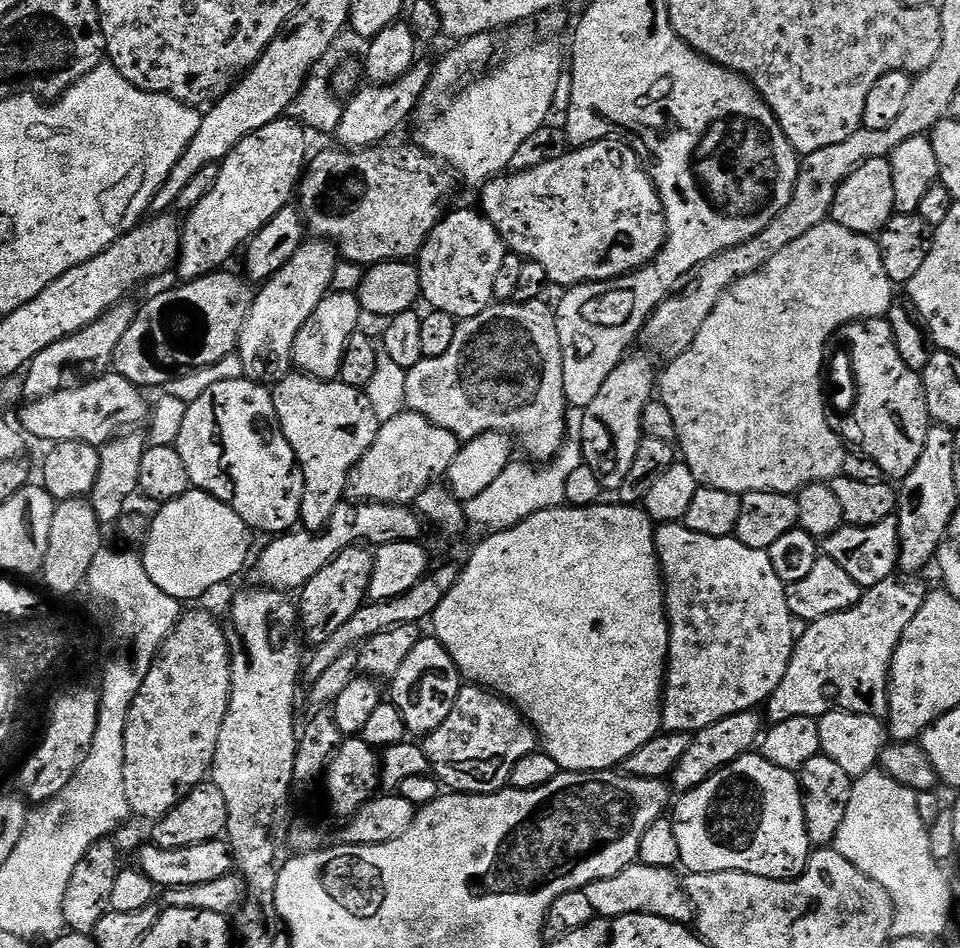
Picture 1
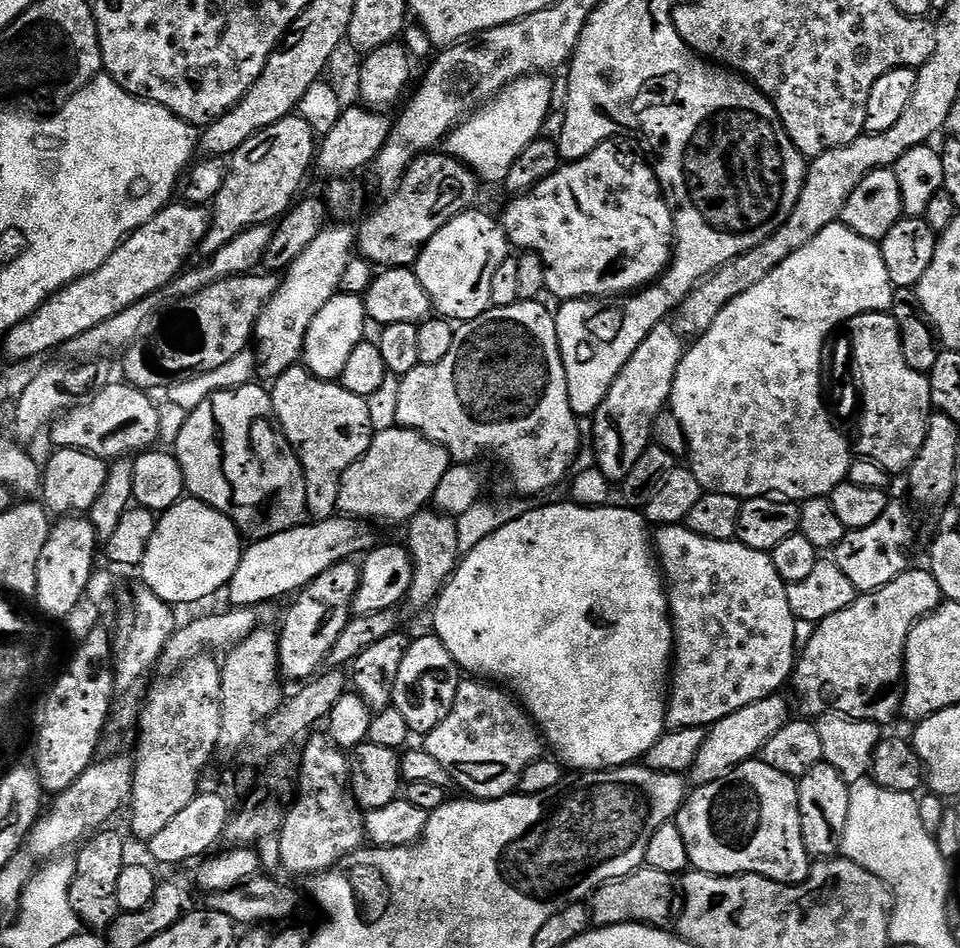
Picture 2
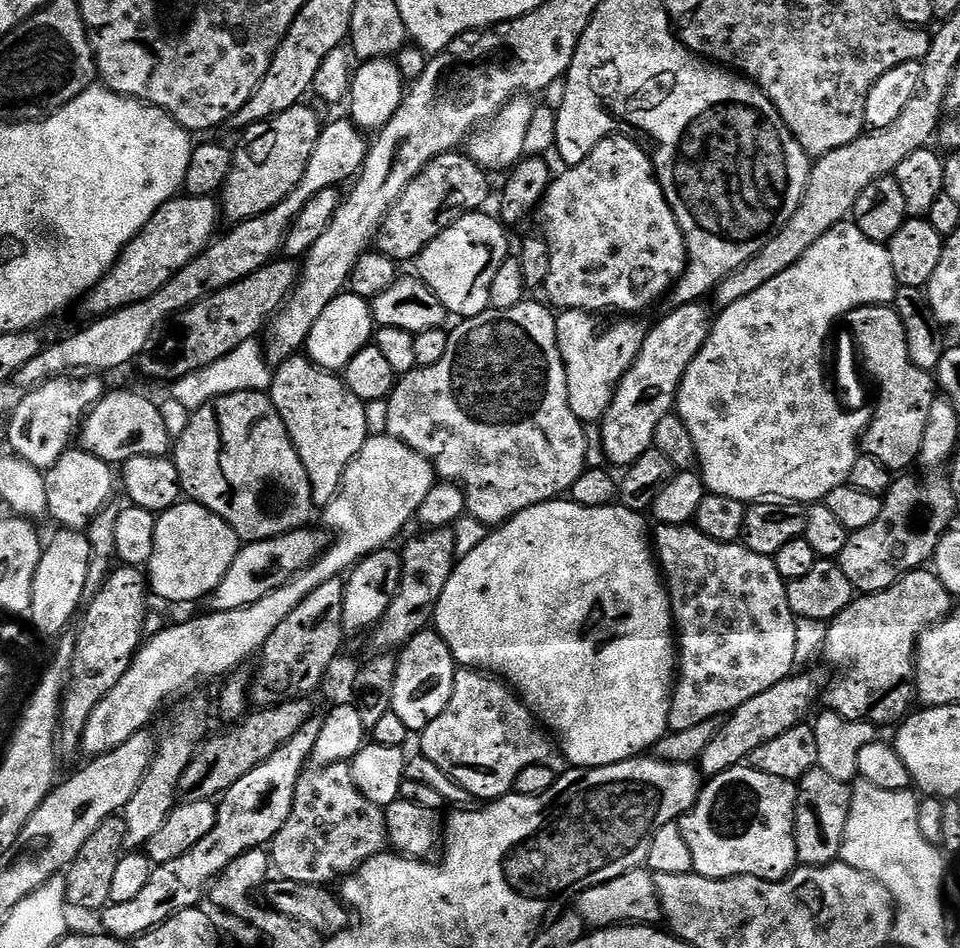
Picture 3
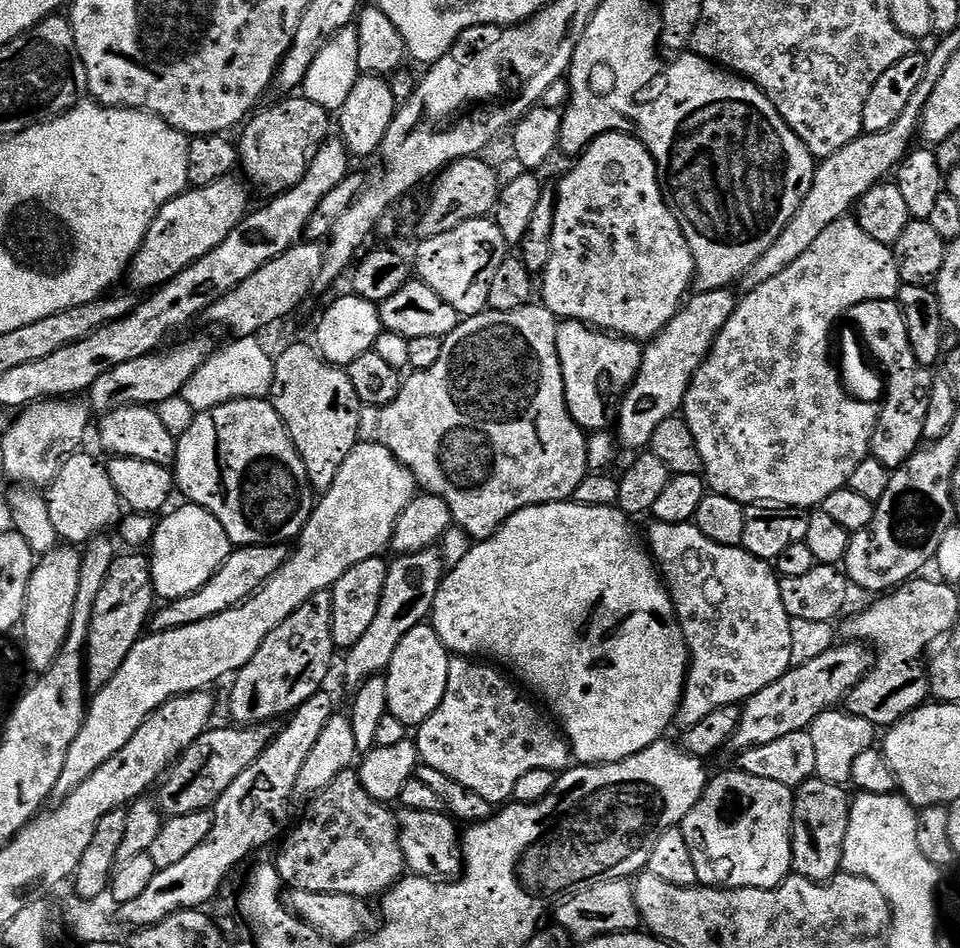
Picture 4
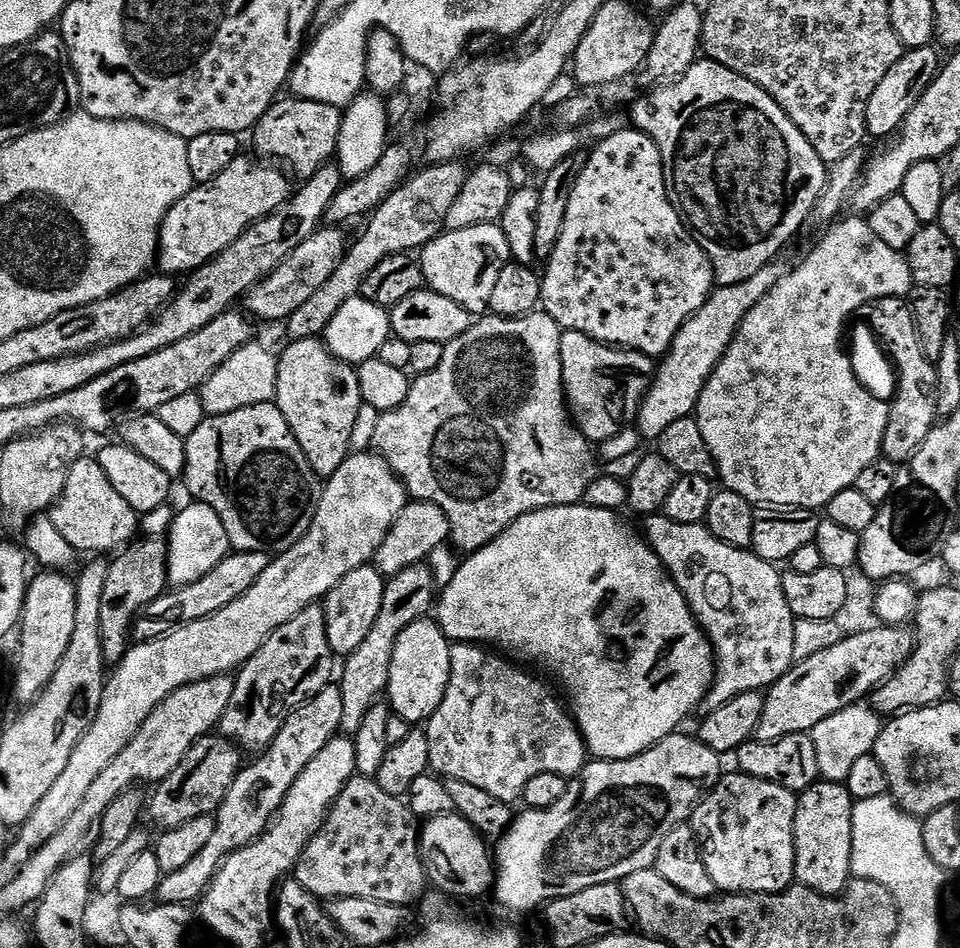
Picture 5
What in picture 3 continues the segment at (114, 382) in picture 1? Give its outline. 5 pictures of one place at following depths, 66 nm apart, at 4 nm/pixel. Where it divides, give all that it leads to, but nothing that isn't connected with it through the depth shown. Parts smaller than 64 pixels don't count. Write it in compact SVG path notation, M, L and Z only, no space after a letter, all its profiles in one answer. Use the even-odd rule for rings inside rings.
M108 390L85 416L80 425L78 444L85 452L102 458L107 464L120 466L125 460L139 456L168 456L174 437L166 430L166 422L162 422L157 401L147 400L136 392Z

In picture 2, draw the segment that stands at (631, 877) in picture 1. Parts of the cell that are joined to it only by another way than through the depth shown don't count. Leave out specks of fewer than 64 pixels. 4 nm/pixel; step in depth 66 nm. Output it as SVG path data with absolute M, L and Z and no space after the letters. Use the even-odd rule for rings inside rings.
M641 866L617 880L607 880L590 897L593 925L605 928L619 924L651 924L653 928L664 928L667 920L674 916L672 884L673 877L647 866Z

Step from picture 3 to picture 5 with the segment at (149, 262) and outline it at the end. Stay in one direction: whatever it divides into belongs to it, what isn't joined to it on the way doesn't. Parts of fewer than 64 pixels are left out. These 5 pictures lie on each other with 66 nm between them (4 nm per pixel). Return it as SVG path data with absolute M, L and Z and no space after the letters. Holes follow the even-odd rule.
M242 154L234 162L230 162L230 166L223 174L218 174L218 178L214 182L193 187L192 191L186 193L166 214L160 227L158 249L158 268L163 275L180 278L185 274L195 272L203 264L210 263L214 257L222 254L222 250L226 250L226 246L233 244L251 224L257 224L258 221L272 215L291 200L294 184L291 184L276 169L279 167L275 163L261 162L259 159L249 156Z

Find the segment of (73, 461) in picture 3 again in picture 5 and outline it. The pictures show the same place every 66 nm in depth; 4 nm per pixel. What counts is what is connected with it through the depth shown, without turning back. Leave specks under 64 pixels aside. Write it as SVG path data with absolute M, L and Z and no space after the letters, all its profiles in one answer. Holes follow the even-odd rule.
M82 458L74 462L74 466L70 466L66 486L52 505L50 515L54 522L54 530L58 530L58 534L62 534L62 538L66 538L66 542L70 542L70 546L74 546L77 553L112 554L123 549L137 535L138 513L132 509L130 502L126 502L126 498L122 498L122 494L118 494L118 490L114 490L114 486L110 486L110 478L106 478L106 470L102 470L99 459L88 459Z

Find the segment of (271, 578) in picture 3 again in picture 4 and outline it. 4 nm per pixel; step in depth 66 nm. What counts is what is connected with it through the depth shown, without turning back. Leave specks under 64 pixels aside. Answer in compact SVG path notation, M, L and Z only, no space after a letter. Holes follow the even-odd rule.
M273 542L271 544L255 544L252 548L237 547L228 556L228 560L194 594L186 598L169 600L163 606L157 607L150 617L150 628L152 632L165 632L166 630L178 630L182 626L190 626L194 622L202 622L214 614L222 614L231 608L237 608L243 604L248 597L259 592L264 583L279 570L284 561L288 559L290 552L283 543Z

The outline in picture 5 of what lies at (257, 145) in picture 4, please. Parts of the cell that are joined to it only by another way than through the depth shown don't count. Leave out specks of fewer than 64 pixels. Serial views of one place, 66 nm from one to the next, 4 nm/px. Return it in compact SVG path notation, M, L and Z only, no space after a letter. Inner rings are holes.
M299 98L277 99L275 104L262 114L254 131L251 133L252 144L256 147L255 155L268 162L288 160L288 164L306 181L318 170L322 170L336 155L336 143L342 126L341 109L326 102L301 100Z

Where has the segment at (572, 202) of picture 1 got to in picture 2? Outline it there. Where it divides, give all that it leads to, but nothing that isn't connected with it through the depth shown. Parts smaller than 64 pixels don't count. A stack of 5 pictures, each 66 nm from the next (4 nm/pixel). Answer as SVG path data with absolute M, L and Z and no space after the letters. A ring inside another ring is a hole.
M605 142L597 148L589 150L586 158L561 163L554 174L550 174L544 180L538 182L529 192L517 195L508 204L508 209L502 215L502 227L508 235L508 243L513 249L525 252L536 252L542 258L546 266L546 292L547 295L557 296L557 301L577 300L587 296L618 296L631 294L641 288L647 288L656 280L672 263L672 250L674 247L674 233L672 231L672 210L664 200L664 194L660 190L660 183L656 181L656 173L653 172L651 163L639 151L631 152L623 148L620 142Z

